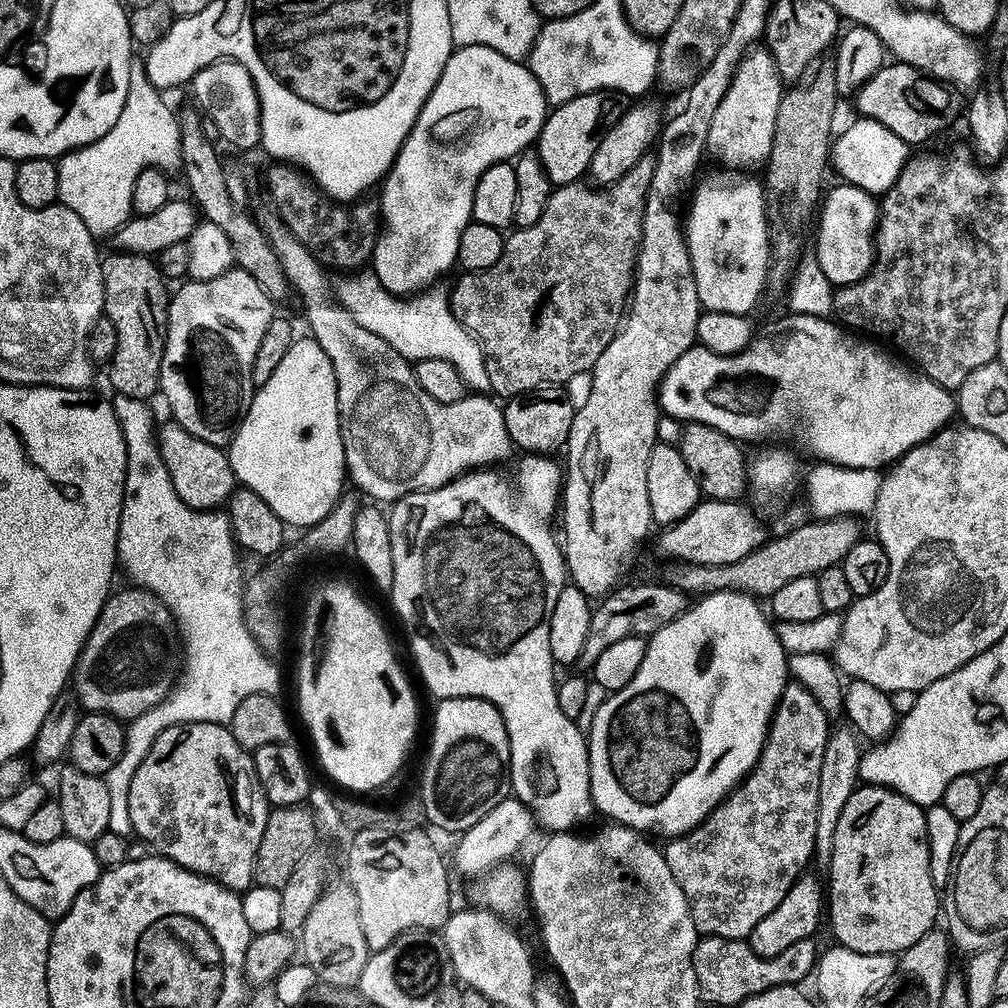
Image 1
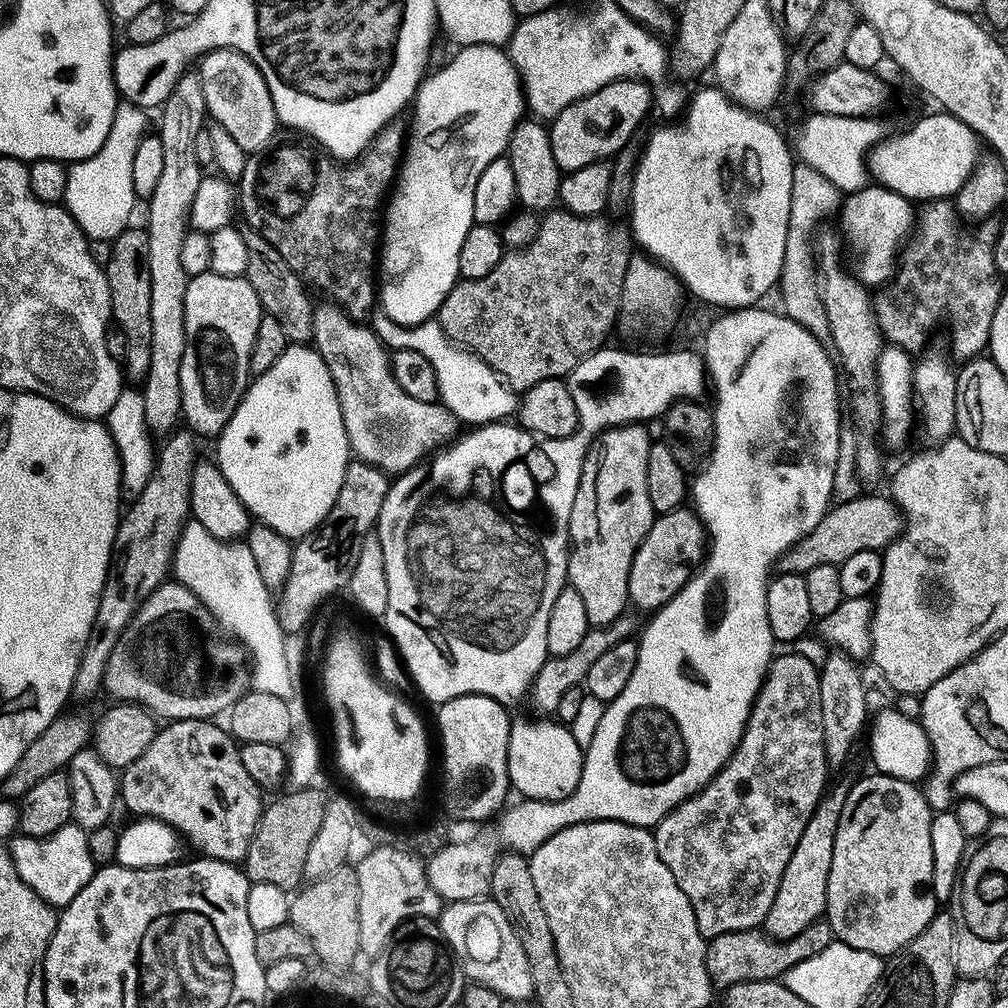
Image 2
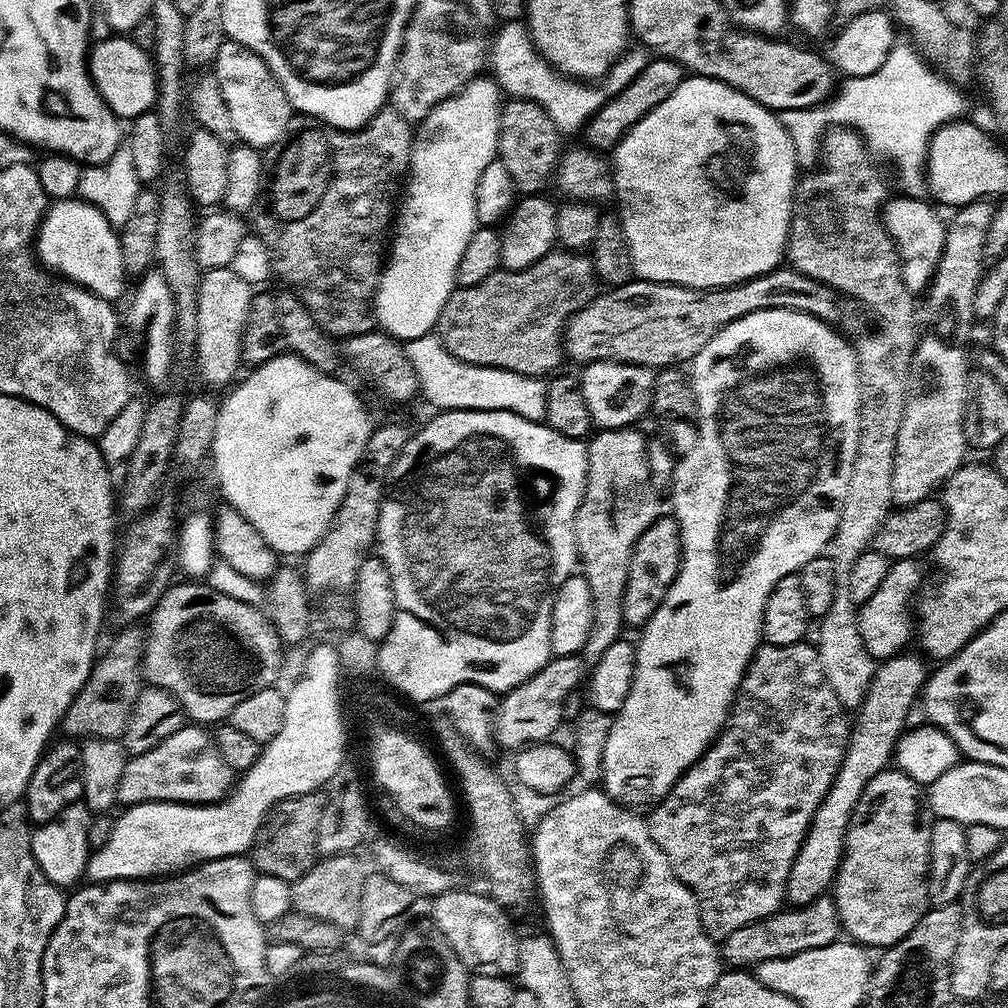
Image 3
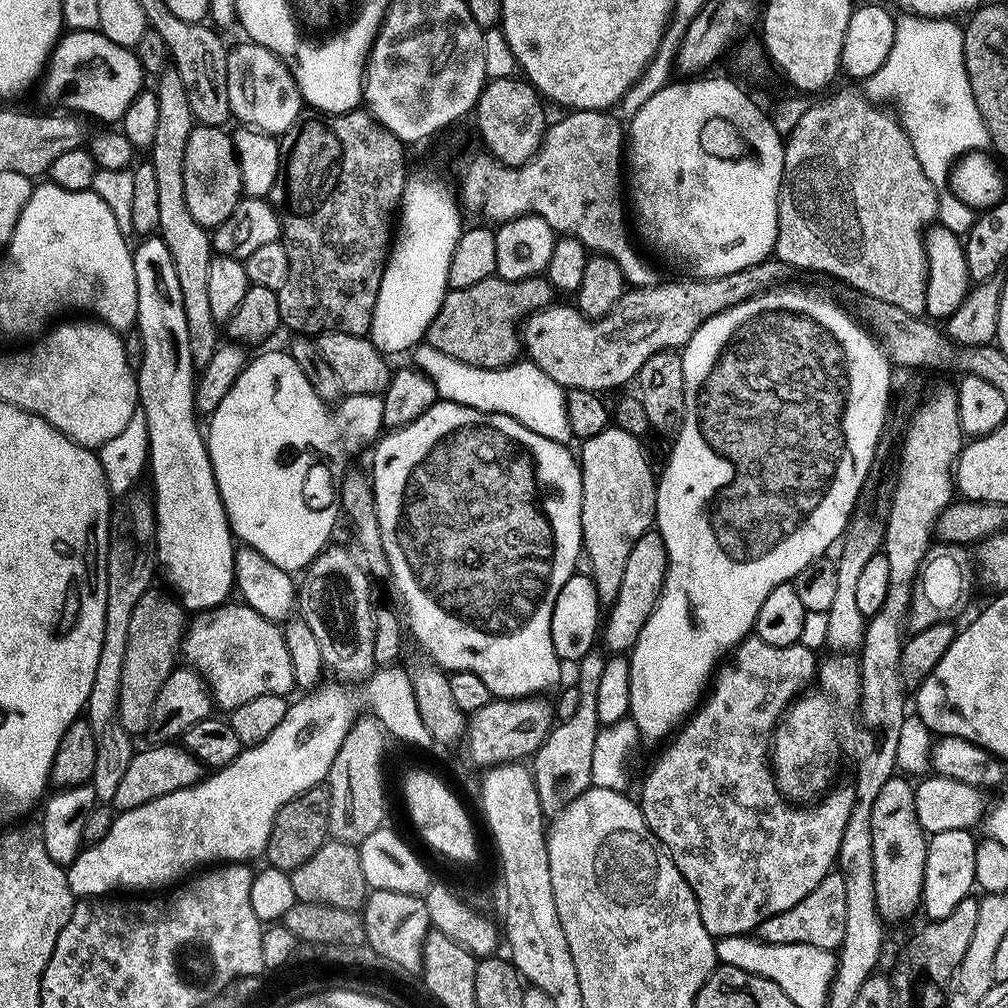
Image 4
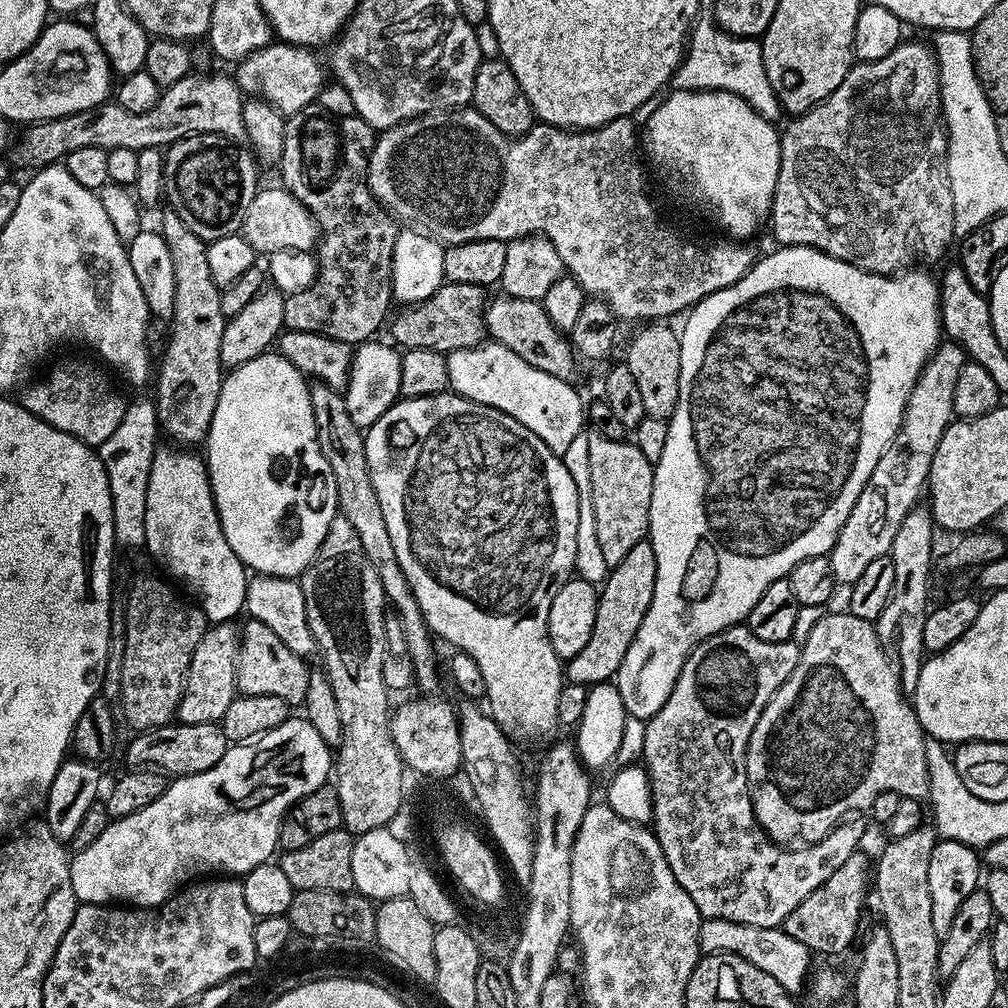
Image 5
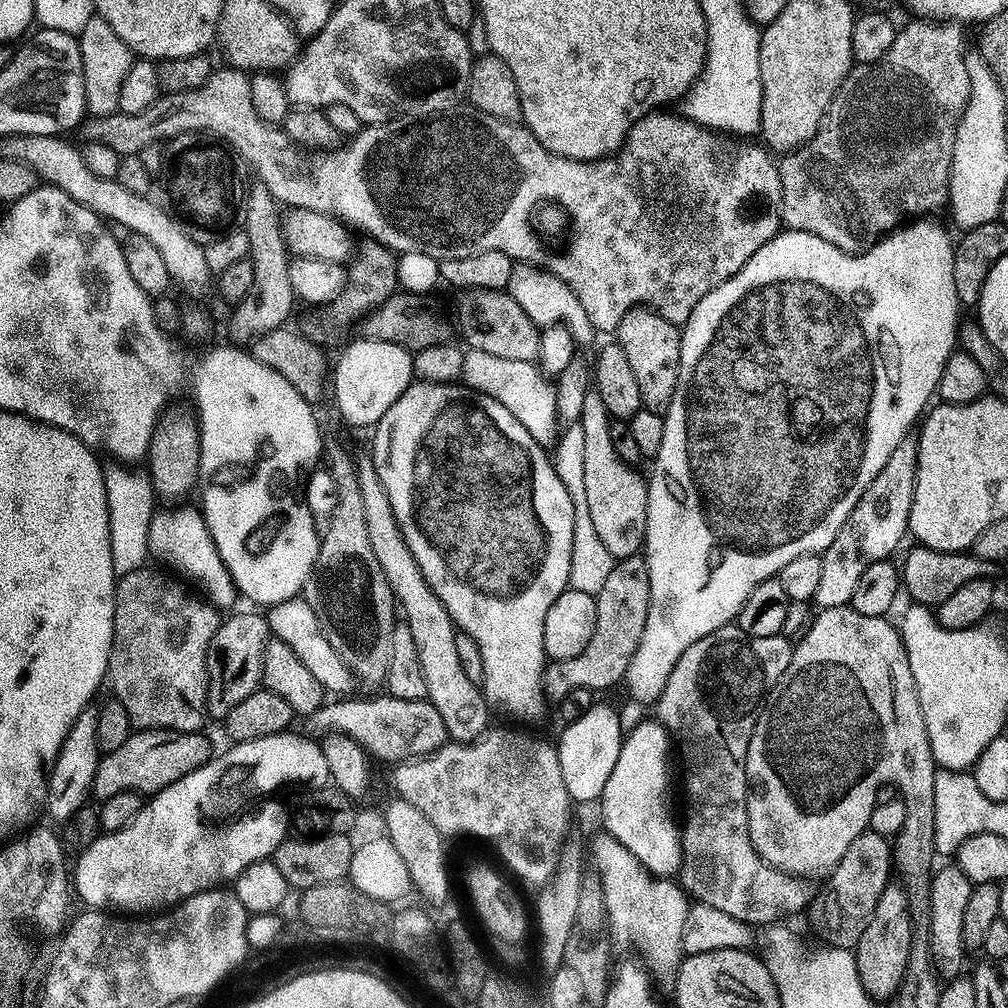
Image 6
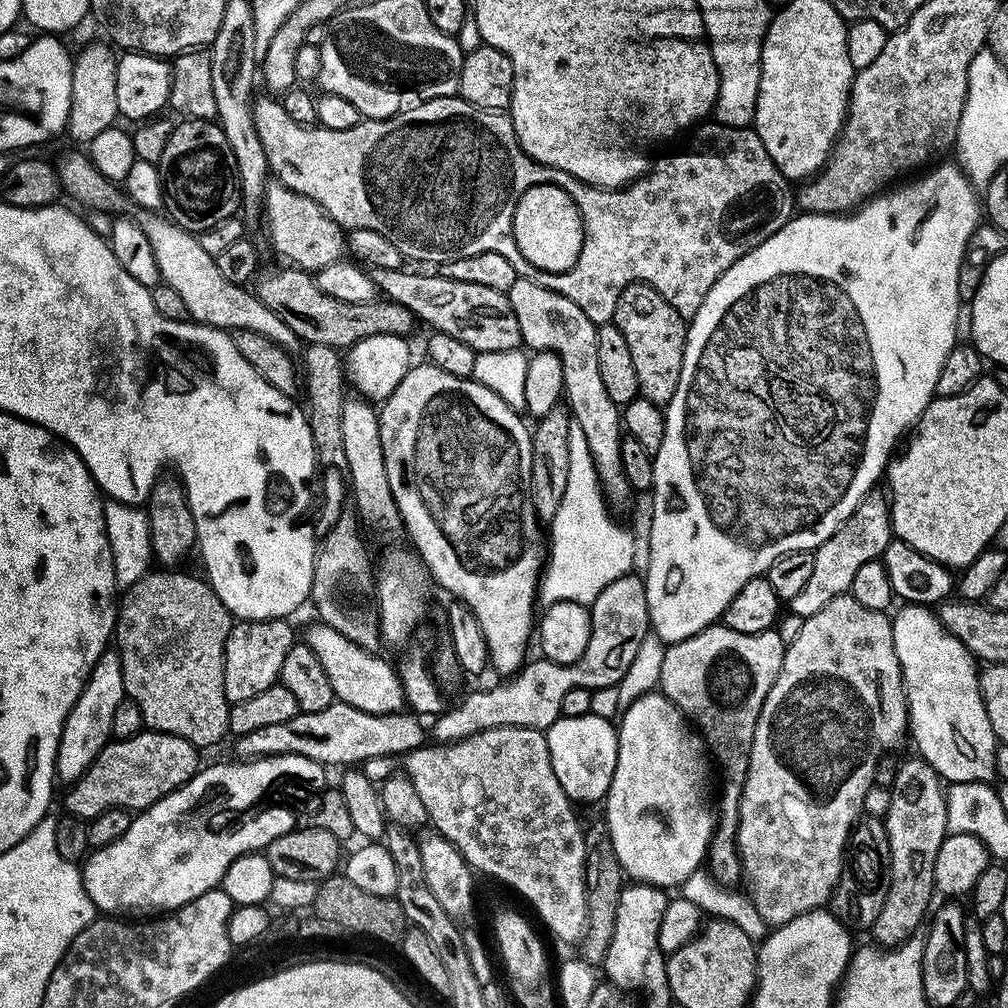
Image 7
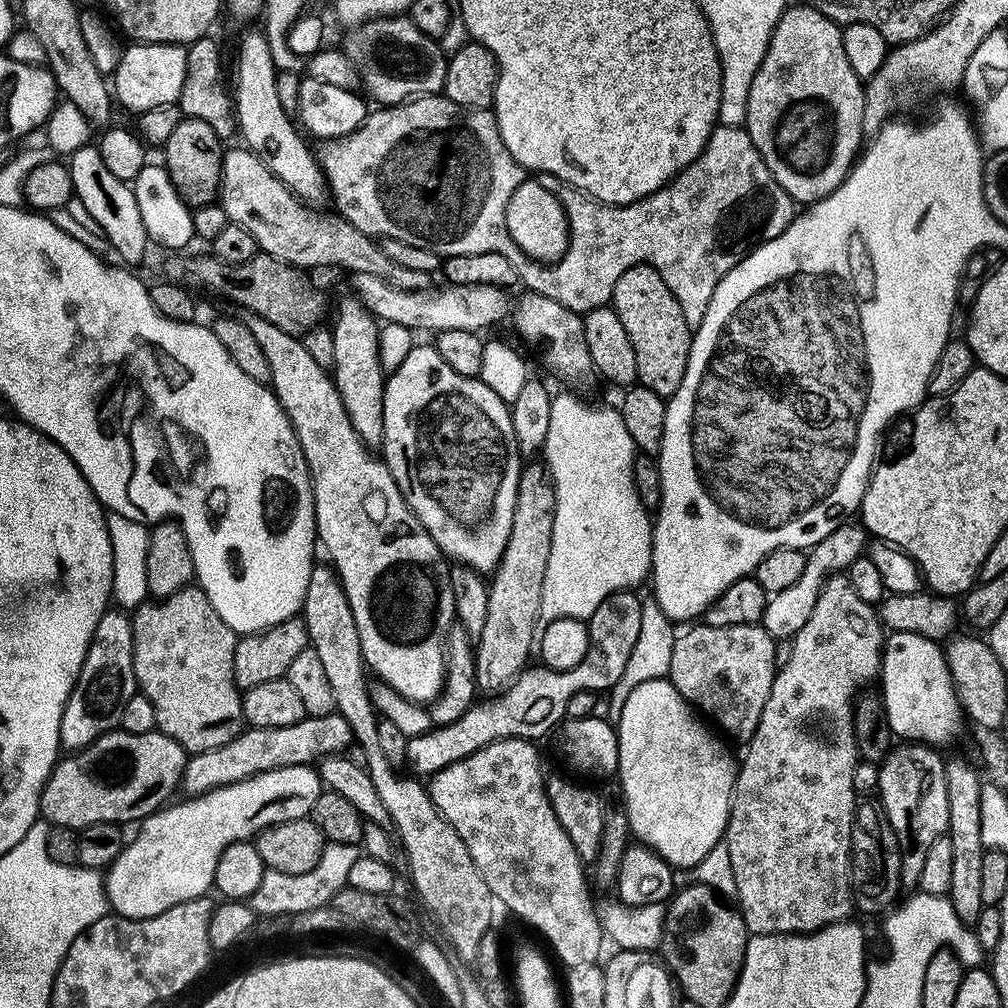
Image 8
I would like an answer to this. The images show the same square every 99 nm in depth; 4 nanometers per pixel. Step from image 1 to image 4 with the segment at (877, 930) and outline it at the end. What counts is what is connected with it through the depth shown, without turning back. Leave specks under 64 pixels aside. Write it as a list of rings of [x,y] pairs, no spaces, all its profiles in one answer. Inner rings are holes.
[[[896,774],[886,781],[874,799],[870,818],[874,848],[874,898],[878,914],[884,922],[904,920],[915,908],[917,911],[921,907],[928,836],[922,830],[914,810],[915,793],[913,781]]]

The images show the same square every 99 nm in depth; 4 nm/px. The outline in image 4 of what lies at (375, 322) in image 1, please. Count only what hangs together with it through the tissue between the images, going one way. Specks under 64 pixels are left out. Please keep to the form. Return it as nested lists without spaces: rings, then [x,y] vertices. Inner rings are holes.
[[[424,342],[415,349],[415,367],[425,372],[434,382],[436,395],[440,400],[448,400],[451,404],[470,406],[483,412],[506,414],[522,426],[534,430],[534,434],[542,434],[542,438],[550,438],[559,444],[573,439],[570,430],[570,418],[566,410],[566,392],[554,382],[538,366],[531,362],[507,364],[504,368],[479,368],[466,362],[458,362],[450,358],[450,354],[442,354],[442,350],[434,350]]]

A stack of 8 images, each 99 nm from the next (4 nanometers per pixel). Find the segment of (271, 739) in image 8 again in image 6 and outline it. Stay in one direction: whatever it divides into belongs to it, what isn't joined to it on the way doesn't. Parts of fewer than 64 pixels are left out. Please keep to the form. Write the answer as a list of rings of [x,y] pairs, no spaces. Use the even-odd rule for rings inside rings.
[[[381,694],[377,700],[348,700],[345,704],[325,703],[314,715],[307,717],[306,724],[312,732],[328,734],[343,732],[354,742],[364,746],[369,757],[391,762],[426,756],[435,751],[445,739],[444,723],[434,706],[423,700],[399,700]]]

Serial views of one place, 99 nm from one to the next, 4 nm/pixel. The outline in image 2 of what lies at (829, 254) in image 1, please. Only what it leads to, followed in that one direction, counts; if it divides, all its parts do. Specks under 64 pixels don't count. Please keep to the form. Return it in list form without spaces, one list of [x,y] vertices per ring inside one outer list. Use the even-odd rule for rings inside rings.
[[[861,186],[843,201],[838,212],[841,224],[839,227],[843,235],[847,239],[849,236],[853,246],[860,251],[860,272],[858,271],[860,283],[865,286],[873,286],[872,284],[884,286],[893,279],[902,245],[914,227],[914,208],[912,212],[914,204],[912,200],[899,196],[888,188],[868,187]]]

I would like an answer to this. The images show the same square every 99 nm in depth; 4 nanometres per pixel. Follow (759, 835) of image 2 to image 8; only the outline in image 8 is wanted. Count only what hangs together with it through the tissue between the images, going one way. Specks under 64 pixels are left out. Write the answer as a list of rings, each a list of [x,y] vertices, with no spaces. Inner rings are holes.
[[[700,622],[692,627],[696,626],[697,628],[692,628],[689,632],[681,631],[677,635],[667,679],[672,681],[681,698],[688,701],[697,713],[707,717],[725,737],[733,736],[736,740],[747,742],[751,740],[754,730],[758,730],[762,710],[766,710],[766,698],[770,698],[770,690],[774,686],[778,671],[774,658],[776,641],[764,629],[763,623],[710,626]]]

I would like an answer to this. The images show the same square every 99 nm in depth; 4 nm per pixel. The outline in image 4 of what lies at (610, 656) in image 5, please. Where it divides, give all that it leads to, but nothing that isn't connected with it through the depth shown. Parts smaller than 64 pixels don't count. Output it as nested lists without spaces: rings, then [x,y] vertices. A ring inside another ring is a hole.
[[[650,530],[642,534],[642,538],[634,542],[630,558],[626,558],[626,571],[622,577],[622,586],[618,590],[618,598],[607,609],[606,619],[602,624],[602,644],[605,644],[603,647],[609,653],[631,653],[632,647],[638,642],[638,634],[642,634],[642,626],[646,626],[650,614],[660,600],[667,573],[666,544],[662,542],[659,532]]]

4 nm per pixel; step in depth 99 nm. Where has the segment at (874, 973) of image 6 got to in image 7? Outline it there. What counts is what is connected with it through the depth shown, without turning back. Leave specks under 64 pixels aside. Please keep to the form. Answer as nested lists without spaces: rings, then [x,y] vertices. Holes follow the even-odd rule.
[[[913,758],[897,767],[894,784],[888,793],[888,812],[882,817],[882,827],[890,846],[890,866],[882,911],[870,926],[871,939],[877,945],[895,946],[904,943],[919,929],[916,927],[920,923],[925,923],[933,907],[932,896],[936,887],[934,862],[944,837],[949,833],[945,793],[946,788],[939,774],[925,760]]]

